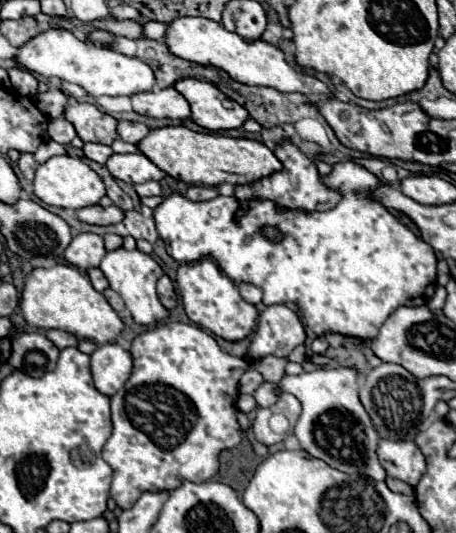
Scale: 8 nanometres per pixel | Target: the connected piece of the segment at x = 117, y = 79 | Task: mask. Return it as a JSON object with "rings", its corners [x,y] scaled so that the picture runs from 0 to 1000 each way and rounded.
{"rings":[[[107,54],[99,62],[86,62],[68,77],[59,77],[50,88],[42,88],[37,114],[64,133],[86,137],[103,148],[129,144],[129,148],[169,156],[204,182],[292,178],[309,171],[331,171],[340,163],[336,133],[309,111],[279,107],[270,99],[248,96],[243,88],[217,88],[208,81],[178,77],[147,54]]]}

